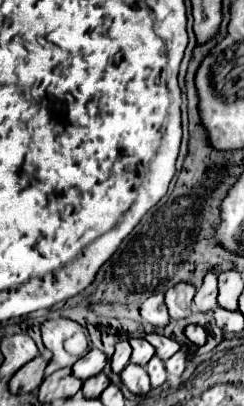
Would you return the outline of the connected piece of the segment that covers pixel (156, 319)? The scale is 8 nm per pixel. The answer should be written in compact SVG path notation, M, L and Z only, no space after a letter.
M155 294L151 298L147 298L141 304L141 316L145 322L153 324L155 328L165 328L169 324L169 314L165 310L165 302L163 302L163 294Z

